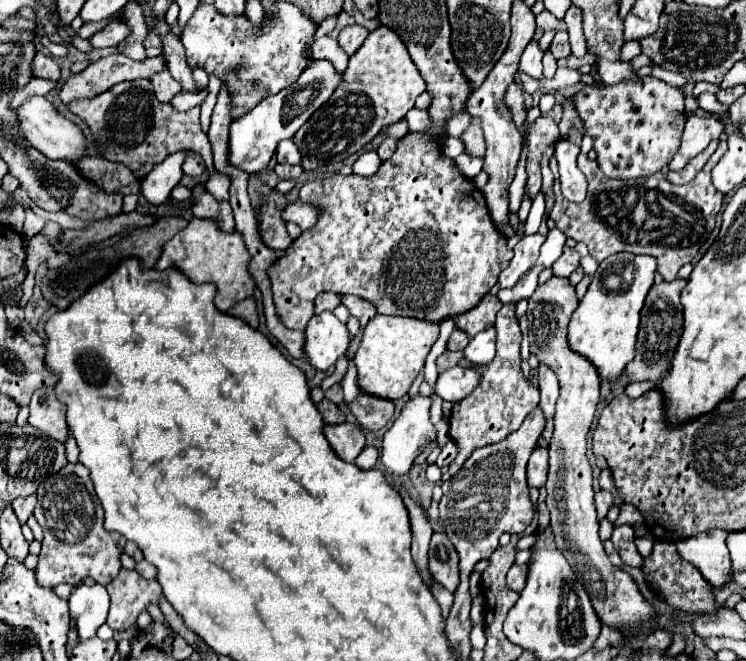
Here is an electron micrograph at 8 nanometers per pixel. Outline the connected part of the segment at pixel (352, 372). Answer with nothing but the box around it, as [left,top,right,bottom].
[341,366,359,402]

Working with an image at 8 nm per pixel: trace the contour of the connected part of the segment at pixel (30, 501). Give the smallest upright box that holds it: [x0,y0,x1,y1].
[12,494,36,524]

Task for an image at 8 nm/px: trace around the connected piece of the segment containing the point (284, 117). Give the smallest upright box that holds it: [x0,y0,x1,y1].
[230,58,344,174]

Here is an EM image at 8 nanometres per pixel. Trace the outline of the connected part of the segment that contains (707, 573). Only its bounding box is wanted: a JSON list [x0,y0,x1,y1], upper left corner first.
[676,530,730,586]

